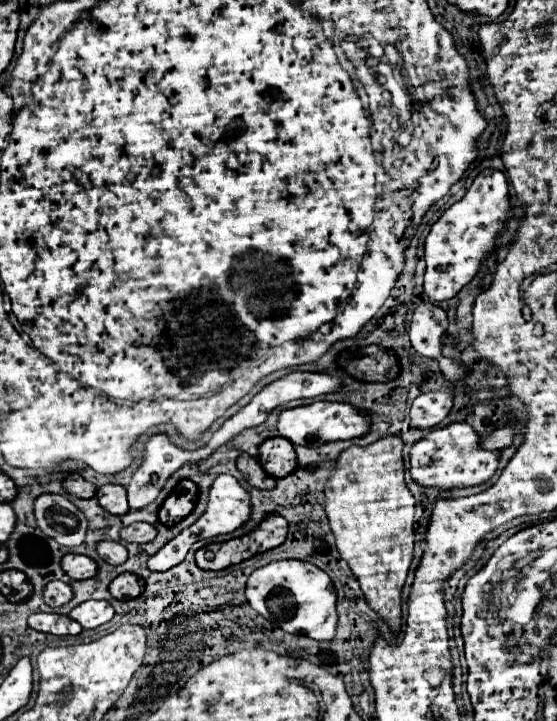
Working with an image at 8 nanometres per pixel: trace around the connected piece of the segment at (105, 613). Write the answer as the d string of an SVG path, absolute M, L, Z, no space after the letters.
M88 601L74 607L70 611L70 617L78 621L84 629L96 629L114 617L114 609L108 601Z

